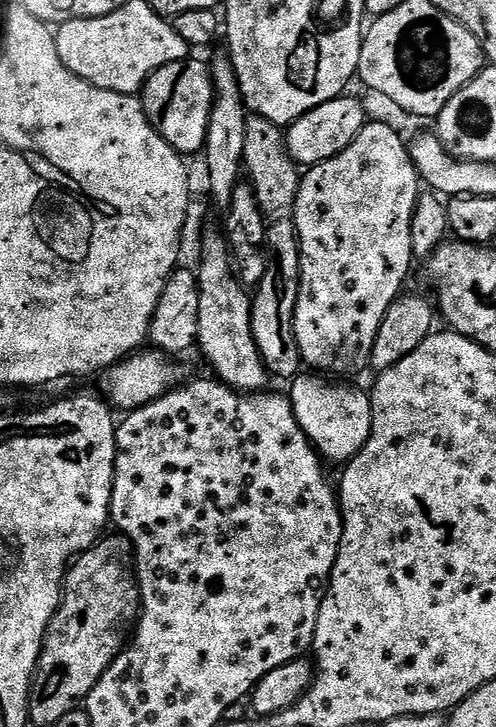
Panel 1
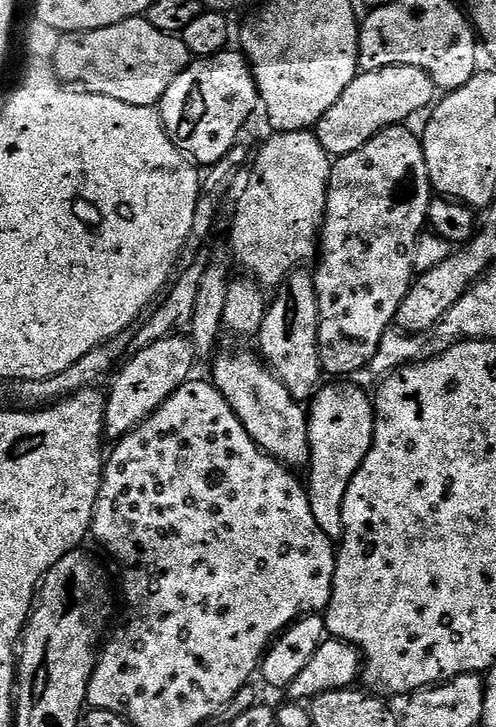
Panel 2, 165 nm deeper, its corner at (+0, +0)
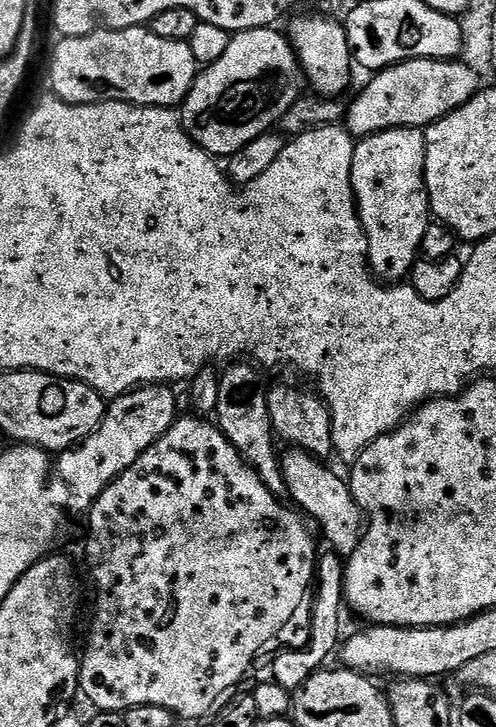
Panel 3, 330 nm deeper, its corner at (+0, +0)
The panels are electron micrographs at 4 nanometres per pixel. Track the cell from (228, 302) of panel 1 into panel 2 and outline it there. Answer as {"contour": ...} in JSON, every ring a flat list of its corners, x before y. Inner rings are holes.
{"contour":[[255,351,252,352,240,352,237,356,217,355,214,360,216,365,210,375,211,383,226,398,242,422,246,434,254,438,254,442,267,456,273,456,278,463,293,470,307,469,311,462,311,446,305,405,294,399,267,363]]}

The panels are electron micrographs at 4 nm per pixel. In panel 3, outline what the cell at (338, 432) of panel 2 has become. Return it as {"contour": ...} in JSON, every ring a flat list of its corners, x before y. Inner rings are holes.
{"contour":[[331,550,323,551,317,559,317,570,314,577,314,596,312,606,312,622,310,624,310,640,306,648,282,653,272,664,273,683,288,691,296,691,302,682,317,671,331,653,335,653,342,635,340,636,340,622,344,611,344,562]]}

